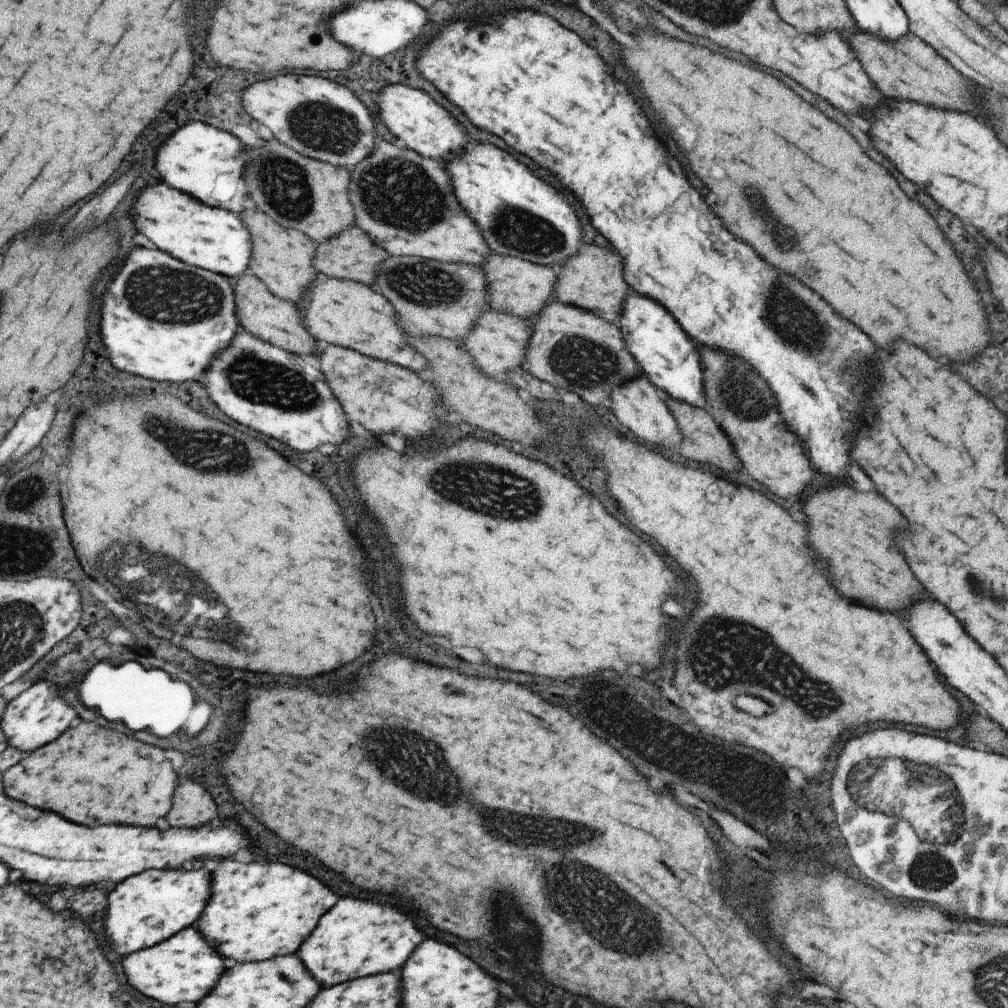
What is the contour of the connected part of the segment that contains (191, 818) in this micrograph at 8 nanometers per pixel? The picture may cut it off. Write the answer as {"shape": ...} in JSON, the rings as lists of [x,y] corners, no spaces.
{"shape":[[[187,782],[175,788],[173,792],[173,806],[167,812],[165,820],[169,826],[183,826],[183,828],[197,828],[207,824],[217,816],[217,808],[209,796],[209,792],[197,784]]]}

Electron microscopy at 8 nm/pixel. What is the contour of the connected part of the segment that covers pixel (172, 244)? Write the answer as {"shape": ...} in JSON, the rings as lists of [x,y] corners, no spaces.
{"shape":[[[155,184],[145,188],[133,206],[135,228],[149,238],[155,248],[189,266],[209,270],[232,280],[247,272],[251,258],[251,238],[243,222],[232,212],[201,204],[187,193]]]}

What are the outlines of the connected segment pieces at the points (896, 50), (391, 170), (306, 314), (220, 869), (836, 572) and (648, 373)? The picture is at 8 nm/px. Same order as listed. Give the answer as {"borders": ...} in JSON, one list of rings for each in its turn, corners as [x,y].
{"borders":[[[[855,24],[853,34],[845,34],[851,44],[849,48],[853,50],[855,58],[863,64],[863,70],[867,72],[869,80],[883,92],[885,98],[895,98],[895,100],[909,100],[917,104],[925,104],[931,108],[939,110],[955,110],[955,112],[973,112],[979,116],[985,116],[983,110],[979,108],[979,100],[975,96],[975,90],[967,84],[967,80],[958,72],[951,68],[941,56],[933,52],[923,40],[917,38],[915,34],[907,32],[895,42],[883,42],[871,40],[877,36],[871,36]]],[[[375,138],[374,143],[373,152],[349,170],[348,197],[353,209],[353,226],[362,230],[375,246],[385,250],[388,255],[405,254],[441,262],[481,266],[489,256],[490,250],[483,242],[479,228],[459,208],[449,184],[449,174],[443,170],[442,163],[431,158],[423,158],[407,147],[398,148],[380,138]]],[[[316,273],[295,308],[299,310],[303,328],[322,344],[349,348],[363,356],[409,369],[418,376],[427,368],[425,358],[405,342],[406,334],[397,326],[395,312],[387,299],[372,286]]],[[[225,860],[221,866],[217,866],[211,874],[211,898],[207,902],[204,912],[201,912],[199,920],[191,924],[191,928],[197,926],[201,936],[209,936],[211,944],[215,944],[213,950],[219,956],[233,958],[236,963],[245,963],[251,960],[267,960],[271,956],[283,956],[283,954],[295,954],[299,944],[309,936],[309,932],[315,928],[315,922],[337,902],[337,894],[331,892],[327,886],[323,886],[317,878],[283,864],[239,864],[233,860]]],[[[839,484],[813,494],[805,502],[803,512],[807,516],[809,548],[823,554],[825,560],[831,562],[835,588],[845,600],[899,614],[923,598],[923,588],[893,542],[895,534],[907,528],[907,522],[881,496],[861,494]]],[[[627,292],[621,304],[621,316],[617,326],[621,330],[627,352],[637,363],[639,370],[660,393],[668,394],[669,398],[685,402],[695,408],[706,408],[701,382],[701,364],[695,352],[695,344],[687,333],[679,328],[679,324],[665,312],[661,304],[655,304],[647,297]]]]}

